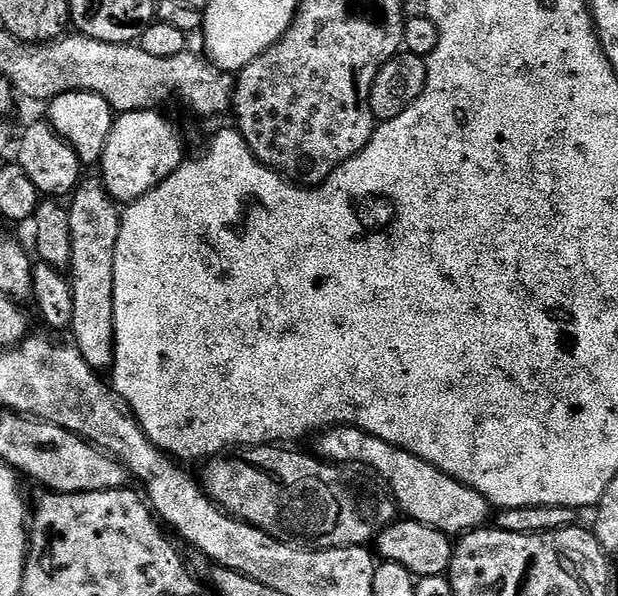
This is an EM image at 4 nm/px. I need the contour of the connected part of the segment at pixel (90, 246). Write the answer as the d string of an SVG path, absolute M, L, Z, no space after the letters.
M97 177L82 178L67 206L71 227L71 261L67 275L72 282L75 297L72 342L86 368L105 373L113 366L113 274L122 212L107 193L105 184Z

